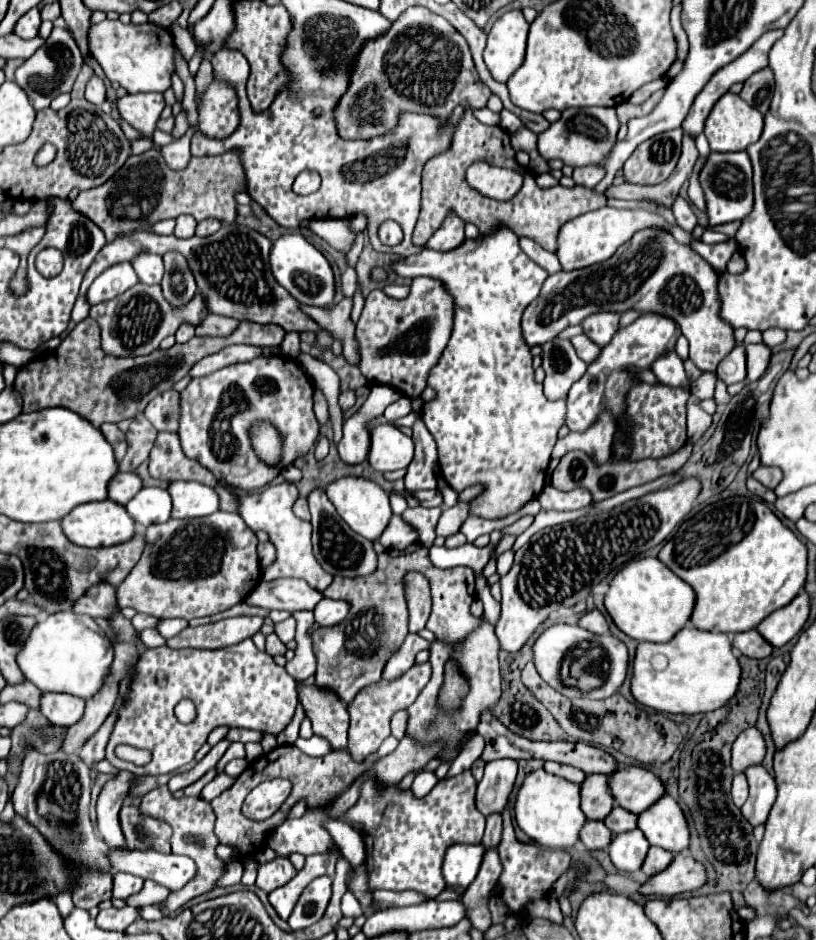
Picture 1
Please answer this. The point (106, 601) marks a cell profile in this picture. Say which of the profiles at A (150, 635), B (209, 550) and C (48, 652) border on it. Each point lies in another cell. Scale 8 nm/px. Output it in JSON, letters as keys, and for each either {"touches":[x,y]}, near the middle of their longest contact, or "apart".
{"A":"apart","B":{"touches":[116,599]},"C":{"touches":[84,613]}}

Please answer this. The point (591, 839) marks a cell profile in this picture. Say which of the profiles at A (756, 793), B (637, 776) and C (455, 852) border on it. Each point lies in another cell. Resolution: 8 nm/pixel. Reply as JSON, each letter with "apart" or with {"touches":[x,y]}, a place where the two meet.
{"A":"apart","B":"apart","C":"apart"}

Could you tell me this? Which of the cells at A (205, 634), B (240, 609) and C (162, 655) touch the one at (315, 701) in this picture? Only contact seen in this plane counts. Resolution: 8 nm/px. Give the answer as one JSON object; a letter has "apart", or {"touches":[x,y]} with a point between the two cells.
{"A":"apart","B":"apart","C":{"touches":[297,691]}}

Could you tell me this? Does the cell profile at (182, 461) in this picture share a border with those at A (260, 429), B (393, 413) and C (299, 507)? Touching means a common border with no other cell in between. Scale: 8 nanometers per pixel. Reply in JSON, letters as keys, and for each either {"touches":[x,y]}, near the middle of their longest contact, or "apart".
{"A":"apart","B":"apart","C":"apart"}

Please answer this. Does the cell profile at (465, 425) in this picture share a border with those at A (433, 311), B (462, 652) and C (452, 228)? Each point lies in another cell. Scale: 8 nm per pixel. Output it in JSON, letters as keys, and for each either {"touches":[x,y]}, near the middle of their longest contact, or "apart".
{"A":{"touches":[453,318]},"B":"apart","C":{"touches":[444,251]}}

